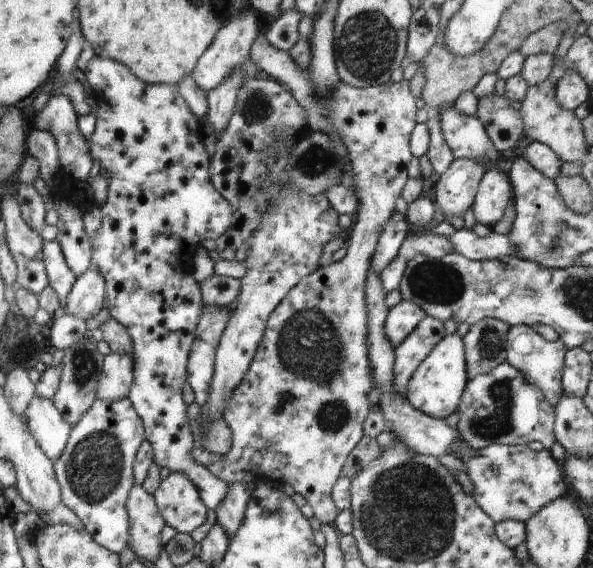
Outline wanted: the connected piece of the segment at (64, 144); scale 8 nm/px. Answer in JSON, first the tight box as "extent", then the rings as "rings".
{"extent":[35,95,94,182],"rings":[[[68,95],[52,96],[51,100],[47,103],[46,107],[40,113],[35,113],[35,130],[45,130],[52,135],[56,135],[58,139],[58,145],[60,145],[60,159],[64,163],[64,168],[71,176],[71,180],[74,182],[88,181],[90,173],[92,173],[92,167],[94,167],[94,157],[92,157],[92,151],[90,151],[90,143],[88,139],[84,137],[84,133],[80,131],[80,115],[72,103]]]}

